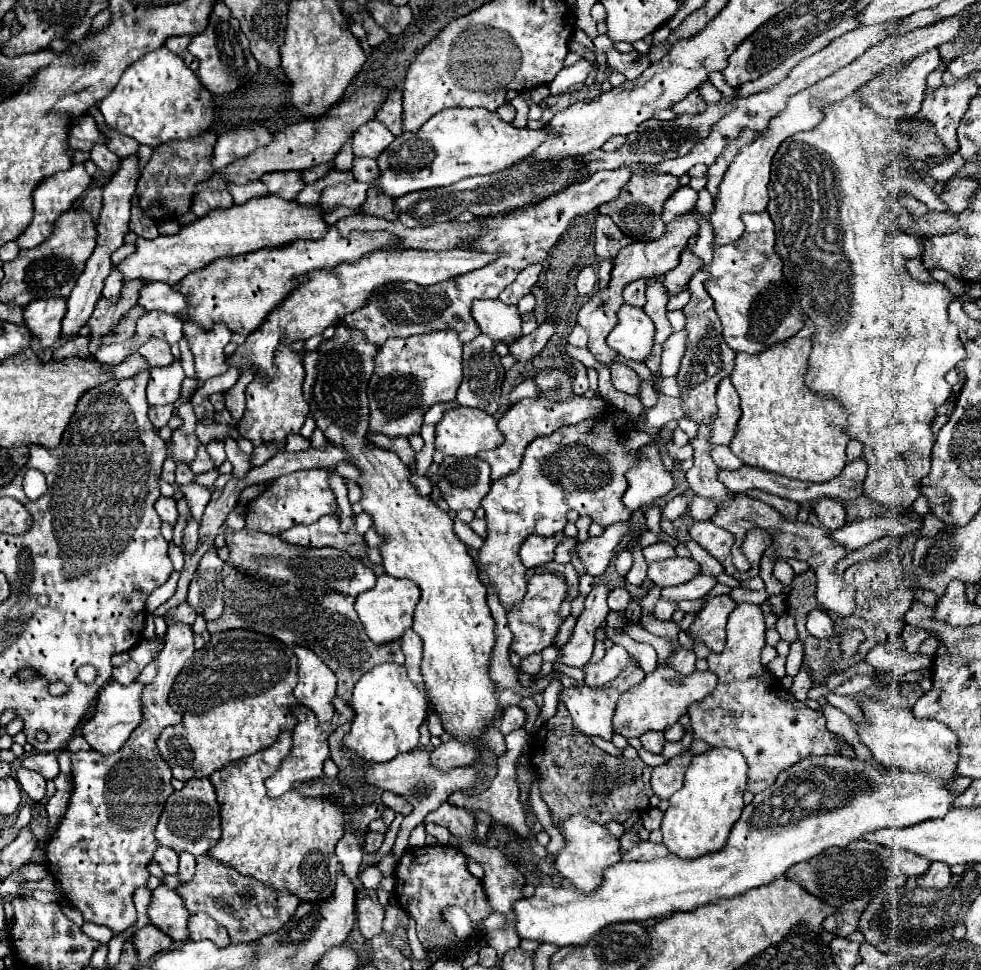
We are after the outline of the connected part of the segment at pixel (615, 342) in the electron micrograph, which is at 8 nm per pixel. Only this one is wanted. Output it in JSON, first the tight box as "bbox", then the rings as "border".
{"bbox":[607,304,655,362],"border":[[[623,304],[617,316],[619,320],[607,336],[607,344],[617,354],[629,360],[643,362],[653,346],[655,328],[651,324],[651,318],[643,312],[643,308],[635,308],[629,304]]]}

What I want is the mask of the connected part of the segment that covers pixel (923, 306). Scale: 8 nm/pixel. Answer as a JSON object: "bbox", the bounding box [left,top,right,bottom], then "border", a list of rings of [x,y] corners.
{"bbox":[767,94,965,508],"border":[[[851,94],[849,100],[841,100],[839,104],[823,104],[823,100],[815,100],[815,104],[819,104],[819,108],[823,108],[823,122],[809,130],[809,132],[799,132],[791,138],[787,138],[777,154],[773,156],[773,168],[771,168],[771,188],[769,188],[769,206],[767,212],[771,214],[771,220],[775,222],[775,232],[777,232],[777,242],[775,242],[775,252],[781,256],[783,260],[783,272],[785,278],[791,282],[795,282],[795,288],[801,296],[801,306],[805,308],[807,316],[811,318],[815,332],[811,336],[813,342],[813,350],[811,350],[811,358],[809,358],[809,368],[807,368],[807,384],[811,390],[815,392],[823,392],[823,394],[831,394],[835,400],[839,400],[843,404],[843,408],[847,410],[847,434],[855,440],[863,442],[863,458],[867,462],[867,478],[865,478],[865,494],[871,496],[873,500],[881,502],[881,504],[889,504],[893,508],[909,508],[913,504],[913,500],[921,494],[921,478],[929,474],[931,468],[931,448],[933,448],[933,432],[931,432],[931,422],[937,416],[935,408],[939,408],[941,404],[947,402],[949,394],[951,394],[951,386],[945,382],[945,374],[949,370],[953,370],[957,366],[959,360],[965,358],[965,348],[959,340],[959,330],[957,324],[949,320],[947,316],[947,306],[953,302],[953,294],[951,290],[941,284],[941,282],[913,282],[913,278],[909,276],[905,264],[907,258],[897,250],[895,246],[895,236],[891,234],[895,230],[897,224],[897,216],[891,218],[891,210],[893,208],[901,208],[901,204],[889,204],[889,194],[891,190],[885,186],[885,182],[889,180],[889,176],[883,172],[887,166],[895,164],[893,160],[901,162],[901,170],[903,176],[913,178],[917,182],[931,178],[927,172],[935,166],[931,164],[931,156],[939,156],[939,152],[943,152],[943,144],[939,144],[939,136],[935,136],[935,128],[931,128],[931,124],[927,124],[927,120],[915,120],[915,118],[883,118],[883,116],[875,116],[875,112],[871,112],[871,108],[867,108],[867,104],[863,104],[863,100],[859,100],[859,94]]]}

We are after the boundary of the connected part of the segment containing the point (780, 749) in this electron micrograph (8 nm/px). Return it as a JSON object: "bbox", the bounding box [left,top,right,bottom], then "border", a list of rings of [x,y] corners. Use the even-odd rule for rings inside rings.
{"bbox":[689,604,835,792],"border":[[[739,604],[727,622],[727,642],[723,652],[707,658],[709,670],[717,674],[719,684],[710,697],[689,708],[693,738],[711,746],[739,750],[749,764],[747,790],[763,792],[775,782],[779,772],[807,756],[835,754],[833,734],[825,726],[823,712],[811,710],[805,702],[785,692],[781,682],[759,662],[765,646],[765,620],[755,604]]]}

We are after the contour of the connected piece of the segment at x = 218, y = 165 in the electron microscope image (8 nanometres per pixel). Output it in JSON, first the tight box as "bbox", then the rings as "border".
{"bbox":[211,126,273,170],"border":[[[239,126],[235,130],[223,132],[217,138],[211,164],[215,170],[221,170],[235,160],[247,158],[253,150],[267,146],[271,140],[273,136],[263,126]]]}

